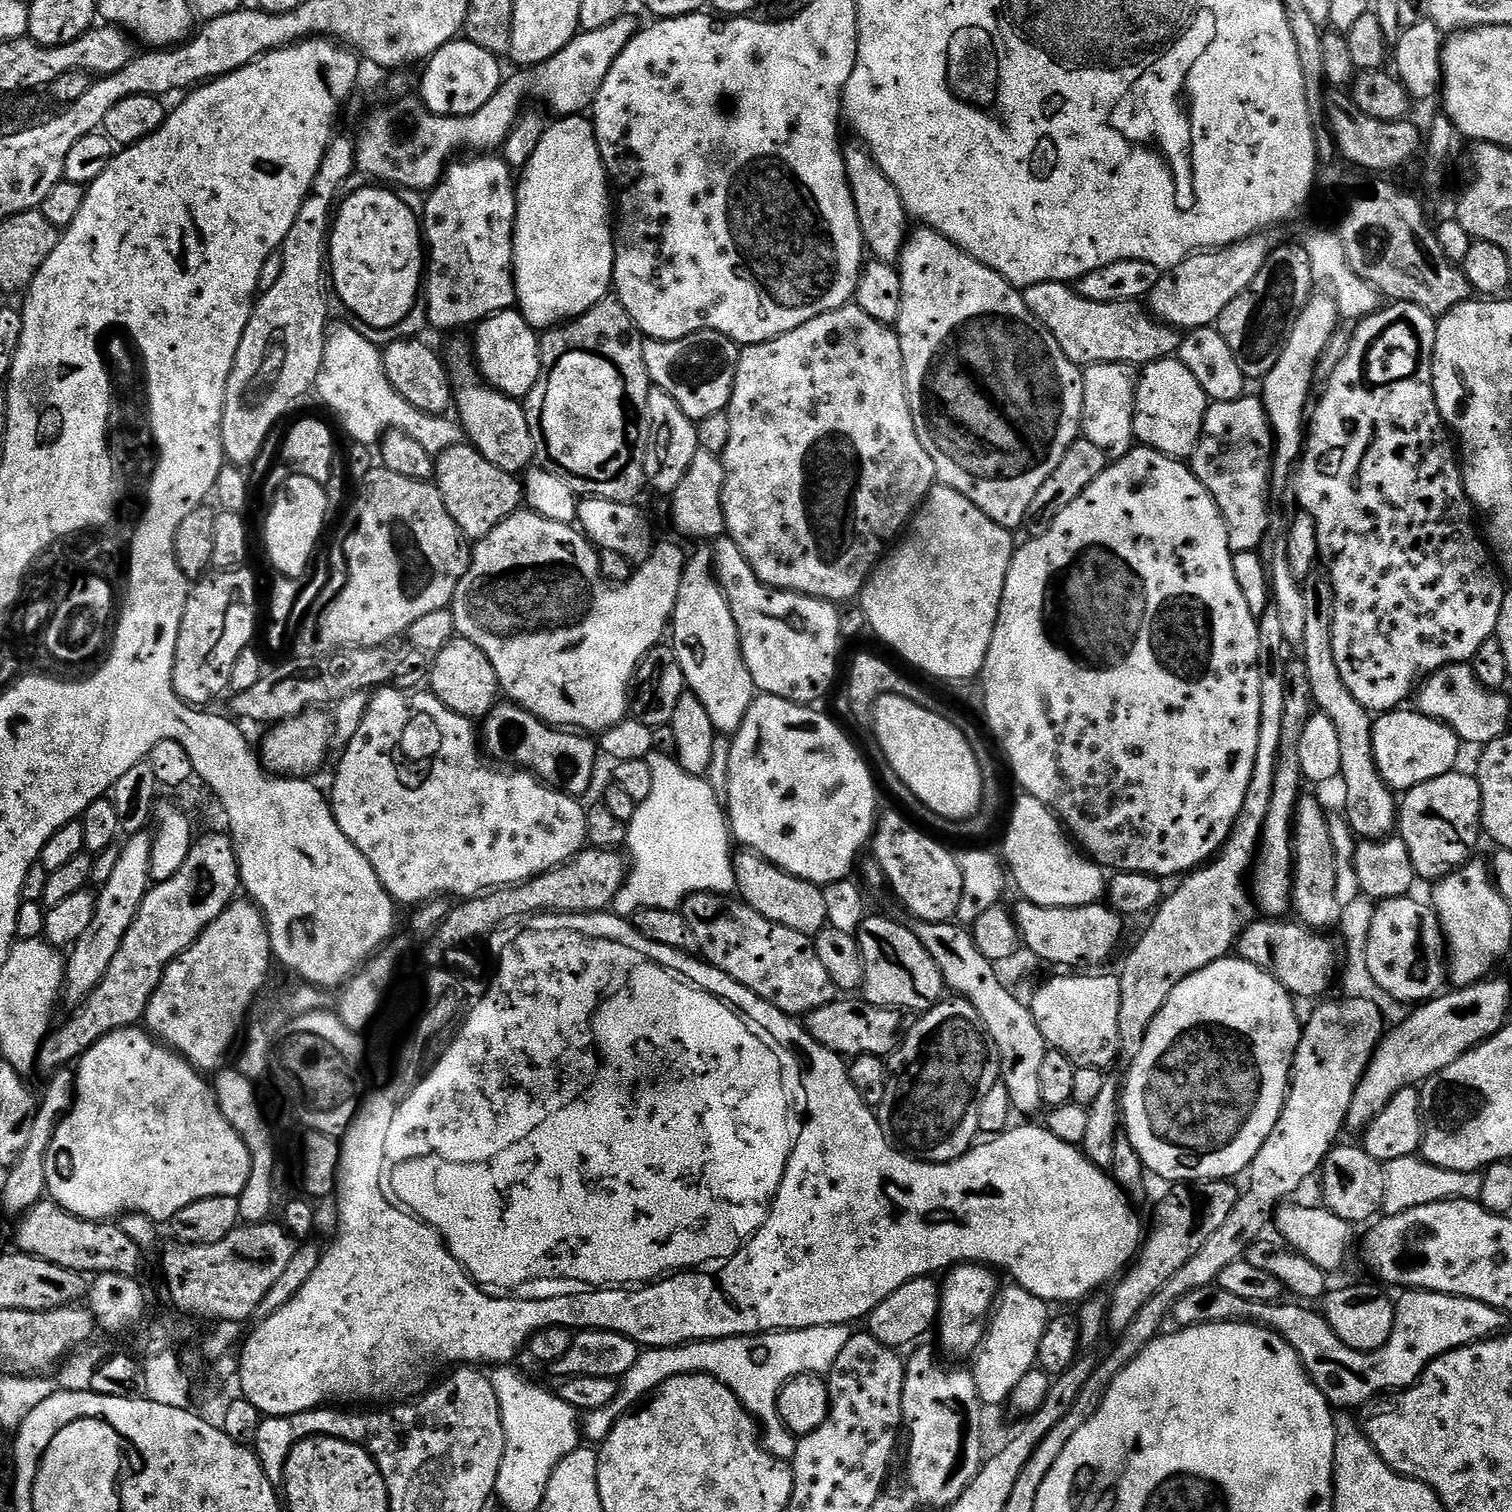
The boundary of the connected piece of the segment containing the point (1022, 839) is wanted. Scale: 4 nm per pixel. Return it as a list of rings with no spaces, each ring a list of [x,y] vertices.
[[[1027,794],[1021,797],[1013,808],[1011,805],[1012,821],[1008,824],[1002,847],[1007,871],[1015,887],[1016,884],[1020,887],[1019,895],[1038,906],[1086,906],[1097,903],[1106,892],[1105,869],[1074,847],[1060,821],[1045,804]]]

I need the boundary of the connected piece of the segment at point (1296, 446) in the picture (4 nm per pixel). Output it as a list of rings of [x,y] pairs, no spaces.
[[[1313,294],[1308,297],[1308,304],[1302,310],[1298,322],[1294,322],[1294,330],[1290,334],[1290,338],[1278,358],[1278,366],[1274,366],[1274,370],[1270,370],[1270,374],[1266,374],[1262,381],[1262,387],[1264,387],[1262,399],[1266,406],[1266,414],[1268,415],[1268,421],[1272,427],[1274,437],[1274,447],[1272,449],[1272,495],[1276,498],[1280,498],[1280,495],[1287,488],[1289,491],[1290,481],[1294,476],[1294,467],[1301,459],[1304,441],[1306,439],[1306,413],[1310,408],[1308,395],[1312,392],[1312,383],[1318,380],[1318,369],[1322,354],[1326,350],[1330,338],[1338,331],[1342,324],[1340,307],[1336,305],[1335,296],[1331,294],[1323,295]]]

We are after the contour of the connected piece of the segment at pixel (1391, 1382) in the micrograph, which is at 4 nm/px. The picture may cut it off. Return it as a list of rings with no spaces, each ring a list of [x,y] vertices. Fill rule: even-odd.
[[[1218,1286],[1192,1290],[1180,1298],[1172,1307],[1171,1319],[1177,1320],[1180,1328],[1237,1322],[1263,1324],[1278,1333],[1296,1351],[1318,1390],[1322,1390],[1329,1404],[1340,1410],[1352,1410],[1348,1408],[1356,1408],[1367,1400],[1375,1401],[1381,1394],[1412,1387],[1431,1360],[1437,1360],[1454,1348],[1476,1344],[1503,1333],[1507,1329],[1504,1327],[1510,1324],[1509,1317],[1494,1306],[1486,1306],[1470,1298],[1423,1290],[1408,1290],[1401,1296],[1404,1297],[1395,1301],[1394,1330],[1386,1346],[1373,1352],[1359,1352],[1346,1346],[1319,1311],[1308,1309],[1311,1307],[1296,1302],[1246,1302],[1246,1298],[1238,1298],[1230,1294],[1230,1290],[1222,1290]]]

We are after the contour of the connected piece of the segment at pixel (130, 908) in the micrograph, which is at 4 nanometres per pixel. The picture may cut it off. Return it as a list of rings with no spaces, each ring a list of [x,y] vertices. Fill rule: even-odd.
[[[143,830],[129,835],[124,841],[126,842],[120,848],[114,871],[110,873],[107,882],[99,885],[96,913],[90,927],[86,934],[82,934],[82,938],[72,945],[66,956],[62,996],[65,1001],[68,999],[72,1006],[79,1006],[100,985],[106,970],[110,970],[110,962],[114,962],[114,954],[118,954],[118,946],[122,946],[122,938],[126,938],[126,930],[130,930],[150,887],[152,836]]]

